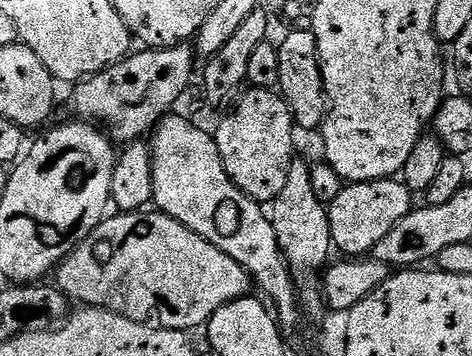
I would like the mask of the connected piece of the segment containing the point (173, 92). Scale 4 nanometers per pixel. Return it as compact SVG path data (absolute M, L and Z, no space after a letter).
M191 46L153 47L138 51L89 79L81 79L71 88L72 103L80 114L77 116L106 129L120 145L143 140L175 108L172 106L183 97L192 79L194 51Z

